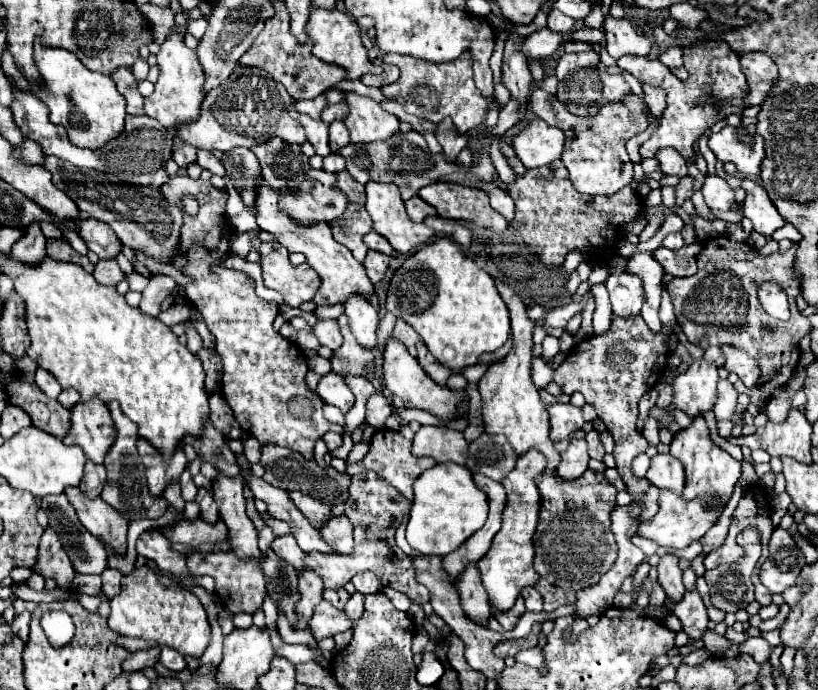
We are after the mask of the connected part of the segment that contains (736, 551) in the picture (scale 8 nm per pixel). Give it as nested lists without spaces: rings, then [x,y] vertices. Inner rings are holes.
[[[732,530],[732,532],[728,534],[726,544],[713,550],[705,557],[703,564],[706,570],[716,568],[721,564],[731,564],[740,561],[743,551],[738,544],[734,544],[734,538],[736,538],[738,532],[740,532],[740,530]],[[728,542],[732,542],[732,544],[728,544]]]

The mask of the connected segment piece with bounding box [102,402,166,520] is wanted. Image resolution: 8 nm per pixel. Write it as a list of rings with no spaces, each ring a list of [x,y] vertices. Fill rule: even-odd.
[[[116,402],[108,404],[112,420],[116,424],[118,430],[118,438],[114,442],[114,446],[110,448],[110,452],[106,454],[104,466],[108,470],[108,478],[106,478],[106,486],[102,490],[102,498],[104,502],[108,502],[114,510],[118,510],[126,520],[140,520],[140,518],[160,518],[166,512],[166,500],[164,498],[154,498],[148,488],[146,488],[146,476],[144,476],[144,466],[140,462],[140,454],[136,450],[136,442],[138,442],[138,426],[124,418],[124,414],[120,414],[120,408]]]

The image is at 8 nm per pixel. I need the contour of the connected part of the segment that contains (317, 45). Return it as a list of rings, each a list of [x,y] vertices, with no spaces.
[[[314,8],[310,14],[310,22],[306,26],[306,34],[314,40],[312,54],[322,62],[336,64],[346,70],[348,80],[360,80],[364,74],[376,74],[376,66],[368,60],[368,52],[362,44],[360,28],[340,10],[318,10]]]

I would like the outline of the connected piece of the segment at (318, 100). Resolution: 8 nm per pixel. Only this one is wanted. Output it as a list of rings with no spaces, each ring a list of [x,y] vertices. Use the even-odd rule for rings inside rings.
[[[324,94],[316,96],[314,100],[300,100],[300,102],[296,102],[298,112],[304,112],[304,114],[308,114],[312,118],[320,118],[320,114],[322,114],[322,110],[326,106],[328,106],[328,100],[326,100]]]

